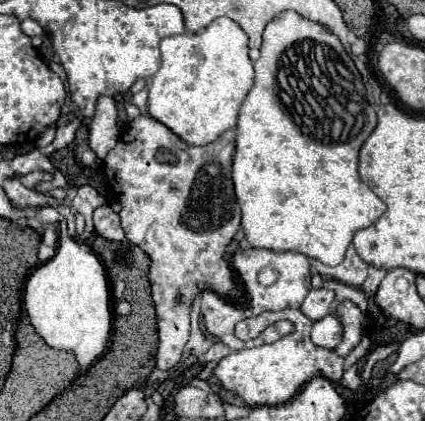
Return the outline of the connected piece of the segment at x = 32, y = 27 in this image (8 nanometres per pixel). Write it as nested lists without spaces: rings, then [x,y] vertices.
[[[25,19],[25,21],[21,23],[21,27],[23,27],[23,31],[25,31],[29,37],[45,37],[43,27],[41,27],[35,19]]]

